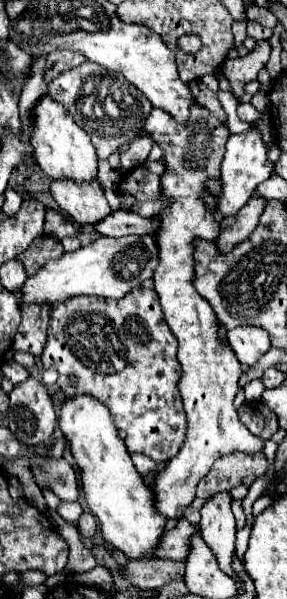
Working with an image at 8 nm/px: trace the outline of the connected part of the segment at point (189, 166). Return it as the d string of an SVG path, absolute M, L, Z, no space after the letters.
M195 104L191 106L191 118L185 126L179 126L167 112L163 110L153 110L145 122L145 130L147 134L163 148L163 160L165 160L165 174L163 174L163 196L173 198L173 204L163 210L159 214L159 222L161 222L161 230L157 232L157 244L159 244L159 266L155 270L155 290L159 294L161 300L161 308L165 314L165 322L169 324L171 332L175 334L175 338L179 340L179 362L181 362L181 370L183 376L179 380L179 392L183 398L183 406L187 412L187 436L183 442L183 448L179 450L179 454L169 460L169 464L165 466L163 472L159 472L159 476L155 478L155 486L153 492L157 496L157 510L167 516L167 518L181 518L183 510L193 502L195 498L195 486L199 484L199 480L209 472L209 468L213 466L213 462L219 456L227 456L233 452L245 452L245 454L257 454L263 450L265 442L263 438L251 434L243 422L239 420L237 408L233 406L235 394L239 392L239 378L241 378L241 366L239 360L235 358L235 354L231 352L229 344L221 344L217 338L217 318L215 312L211 310L211 304L193 288L191 280L193 280L193 240L205 238L205 240L215 240L219 236L219 220L215 218L213 212L209 212L201 198L205 194L205 182L209 178L219 178L219 164L221 158L225 154L225 142L229 138L229 130L227 126L223 126L207 108Z

